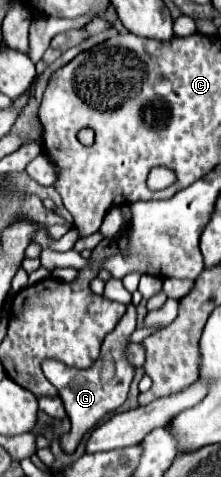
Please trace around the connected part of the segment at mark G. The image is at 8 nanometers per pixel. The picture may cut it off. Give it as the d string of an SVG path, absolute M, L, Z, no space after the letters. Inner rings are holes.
M129 303L127 305L127 313L121 317L117 327L105 337L99 359L85 371L79 371L79 369L73 369L73 367L65 367L63 363L51 361L51 359L43 363L43 373L51 381L51 385L57 389L57 393L59 393L63 405L65 405L65 411L67 411L67 415L71 419L71 431L61 437L63 451L73 453L77 443L81 441L83 433L87 433L103 415L115 411L127 399L129 385L131 385L131 379L133 379L133 367L125 361L123 349L129 345L129 335L135 331L135 325L137 325L135 319L137 319L135 307ZM105 369L113 369L113 373L111 373L113 377L109 381L101 381L101 373Z

